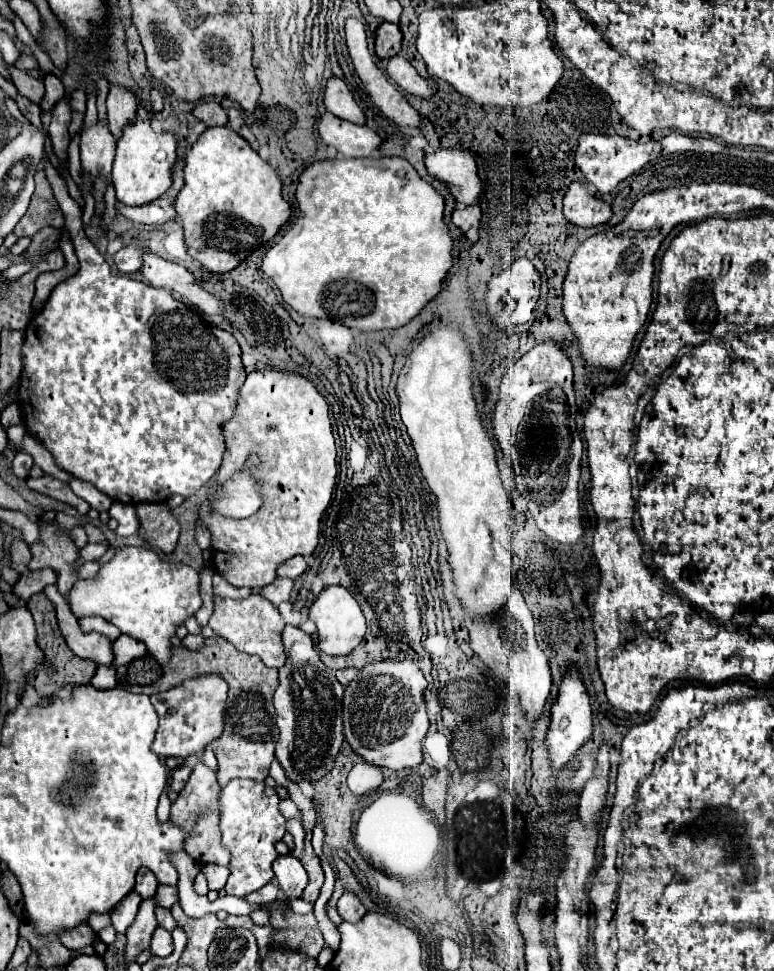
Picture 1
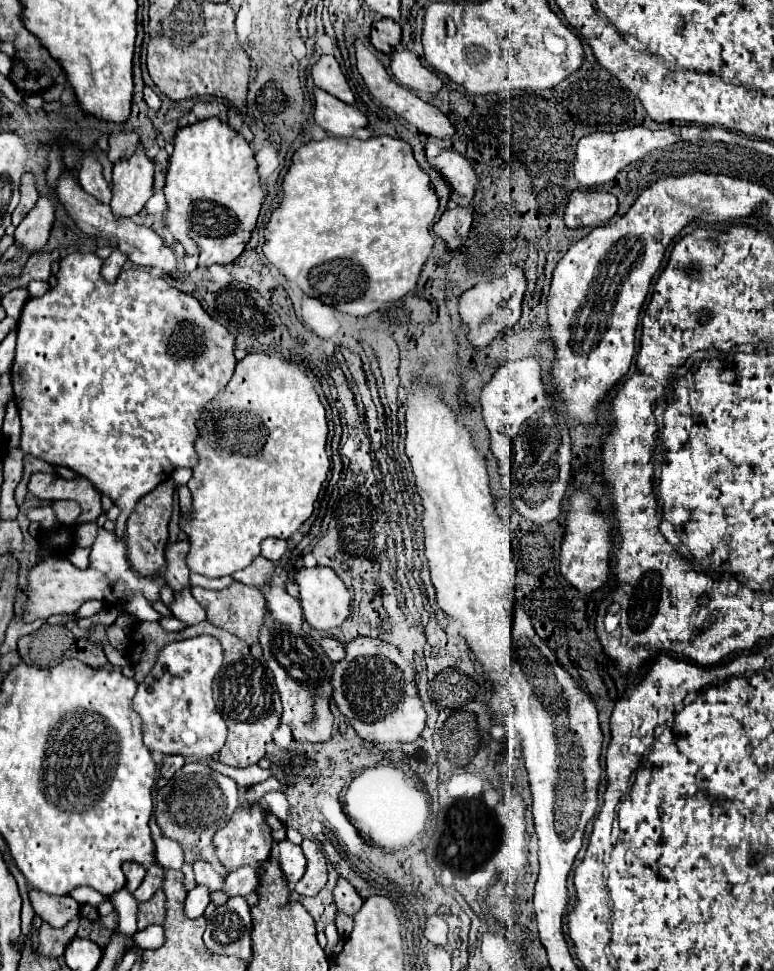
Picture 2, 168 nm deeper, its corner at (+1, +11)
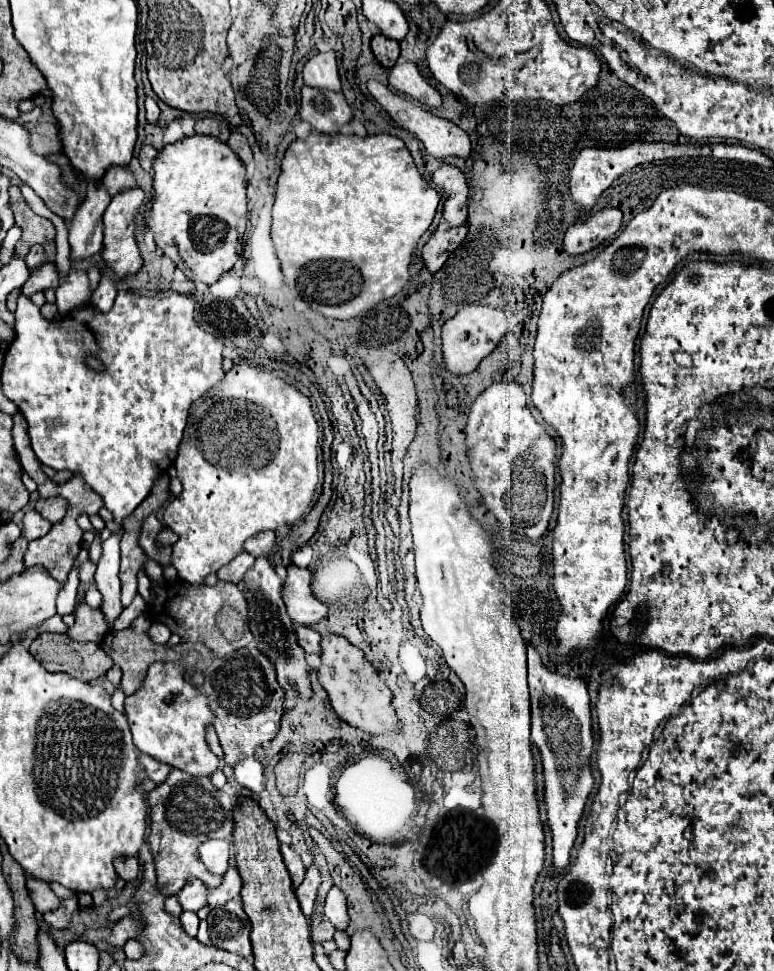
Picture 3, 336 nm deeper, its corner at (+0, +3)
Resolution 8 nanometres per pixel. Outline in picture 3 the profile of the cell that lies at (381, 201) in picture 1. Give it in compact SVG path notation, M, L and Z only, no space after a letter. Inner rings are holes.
M311 131L307 139L295 139L281 161L271 225L287 289L323 317L353 319L367 313L379 301L397 295L409 281L411 253L431 225L439 199L439 193L417 171L407 145L395 135L359 137Z

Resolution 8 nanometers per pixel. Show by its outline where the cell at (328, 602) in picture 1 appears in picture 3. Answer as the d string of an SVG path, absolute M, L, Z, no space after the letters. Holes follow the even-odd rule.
M297 565L287 567L287 579L283 583L283 601L293 623L315 625L321 617L327 615L327 605L311 593L311 571L299 569Z

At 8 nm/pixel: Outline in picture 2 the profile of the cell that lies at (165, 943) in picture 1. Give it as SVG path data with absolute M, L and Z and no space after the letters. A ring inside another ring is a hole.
M150 925L138 933L134 933L134 943L142 949L158 949L164 943L164 927L162 925Z

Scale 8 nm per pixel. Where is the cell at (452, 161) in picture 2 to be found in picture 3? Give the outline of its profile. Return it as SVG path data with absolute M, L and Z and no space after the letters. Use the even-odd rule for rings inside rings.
M455 165L439 167L431 181L439 185L447 193L447 201L443 205L443 219L449 227L459 227L467 223L467 181L465 175Z

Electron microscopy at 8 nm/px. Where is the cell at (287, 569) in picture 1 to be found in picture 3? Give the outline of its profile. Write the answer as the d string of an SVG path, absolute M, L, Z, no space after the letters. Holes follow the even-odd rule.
M261 531L259 535L253 535L251 539L247 539L245 543L245 551L251 553L253 557L259 555L269 555L275 547L275 533L273 531Z

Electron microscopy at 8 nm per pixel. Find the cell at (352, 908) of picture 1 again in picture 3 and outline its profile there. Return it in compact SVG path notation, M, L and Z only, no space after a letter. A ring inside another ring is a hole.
M331 887L331 891L327 893L323 915L335 925L335 929L339 929L339 931L347 929L347 925L349 925L347 899L345 899L345 895L337 887Z

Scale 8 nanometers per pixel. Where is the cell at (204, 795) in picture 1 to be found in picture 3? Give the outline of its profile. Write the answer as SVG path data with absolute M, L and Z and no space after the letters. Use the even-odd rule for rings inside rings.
M173 769L167 779L147 793L151 827L149 847L157 873L159 891L169 897L187 883L187 879L199 877L205 885L219 885L221 877L211 875L205 865L197 859L197 847L207 839L227 839L233 831L233 807L235 797L215 789L211 779L195 779L183 771Z

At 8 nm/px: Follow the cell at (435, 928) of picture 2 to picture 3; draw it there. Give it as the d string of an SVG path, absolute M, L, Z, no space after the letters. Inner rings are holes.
M407 913L405 915L407 923L409 923L409 933L415 937L415 939L423 939L423 941L433 941L433 935L435 935L435 923L421 915L421 913Z

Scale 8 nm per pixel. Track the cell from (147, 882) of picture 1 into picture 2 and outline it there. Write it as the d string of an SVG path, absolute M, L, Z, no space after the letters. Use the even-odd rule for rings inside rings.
M124 863L124 873L126 873L126 887L130 891L136 891L146 877L146 869L140 863Z

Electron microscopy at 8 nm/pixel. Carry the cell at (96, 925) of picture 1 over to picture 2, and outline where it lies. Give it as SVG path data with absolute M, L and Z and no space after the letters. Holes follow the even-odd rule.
M78 887L78 889L74 889L72 893L70 893L80 905L84 905L84 903L88 903L88 905L92 905L92 907L98 907L100 903L104 903L108 897L104 897L102 893L98 893L96 889L92 889L92 887Z

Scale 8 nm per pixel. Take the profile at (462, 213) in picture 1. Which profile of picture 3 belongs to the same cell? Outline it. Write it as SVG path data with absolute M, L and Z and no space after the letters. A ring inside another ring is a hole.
M459 225L453 229L445 229L445 231L435 231L433 237L423 247L425 267L431 273L441 269L441 265L447 261L449 253L465 239L465 235L467 235L467 225Z

